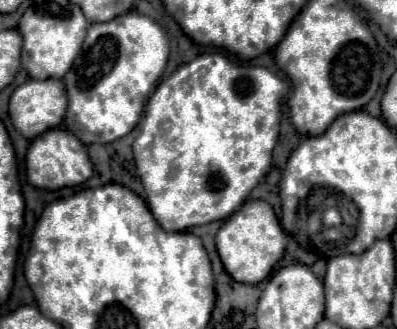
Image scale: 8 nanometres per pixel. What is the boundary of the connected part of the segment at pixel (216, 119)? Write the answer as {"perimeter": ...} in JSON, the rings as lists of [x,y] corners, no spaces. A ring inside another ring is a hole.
{"perimeter":[[[211,52],[211,54],[199,54],[193,62],[187,62],[180,65],[177,70],[165,78],[157,90],[155,96],[151,96],[147,101],[142,118],[138,125],[139,134],[137,140],[133,142],[133,156],[135,156],[135,166],[137,166],[137,174],[143,182],[144,195],[151,214],[155,216],[155,220],[165,228],[165,230],[173,230],[173,232],[183,232],[185,228],[191,226],[201,226],[201,224],[209,224],[209,220],[225,220],[229,218],[249,196],[249,192],[257,186],[257,182],[269,172],[271,168],[271,152],[273,146],[277,142],[275,136],[279,136],[279,116],[281,116],[281,100],[285,98],[289,86],[277,78],[273,72],[269,72],[267,68],[261,66],[241,66],[231,62],[227,56],[219,54],[219,52]]]}

